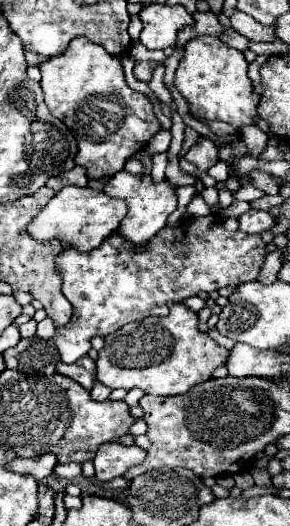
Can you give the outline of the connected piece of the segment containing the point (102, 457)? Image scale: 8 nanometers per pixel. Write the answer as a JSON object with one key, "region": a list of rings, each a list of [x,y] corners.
{"region":[[[105,443],[97,449],[93,459],[95,463],[95,477],[101,481],[111,481],[121,477],[129,467],[139,465],[145,459],[145,451],[131,445],[125,447],[121,443]]]}

